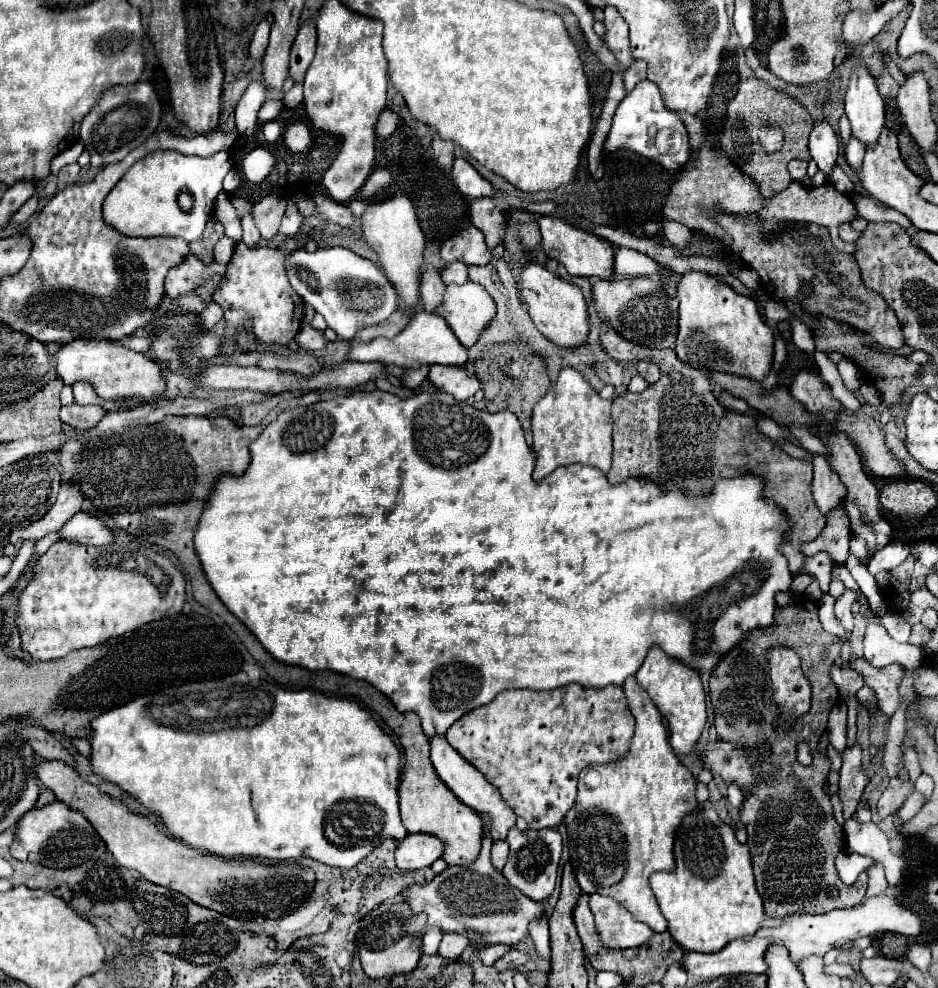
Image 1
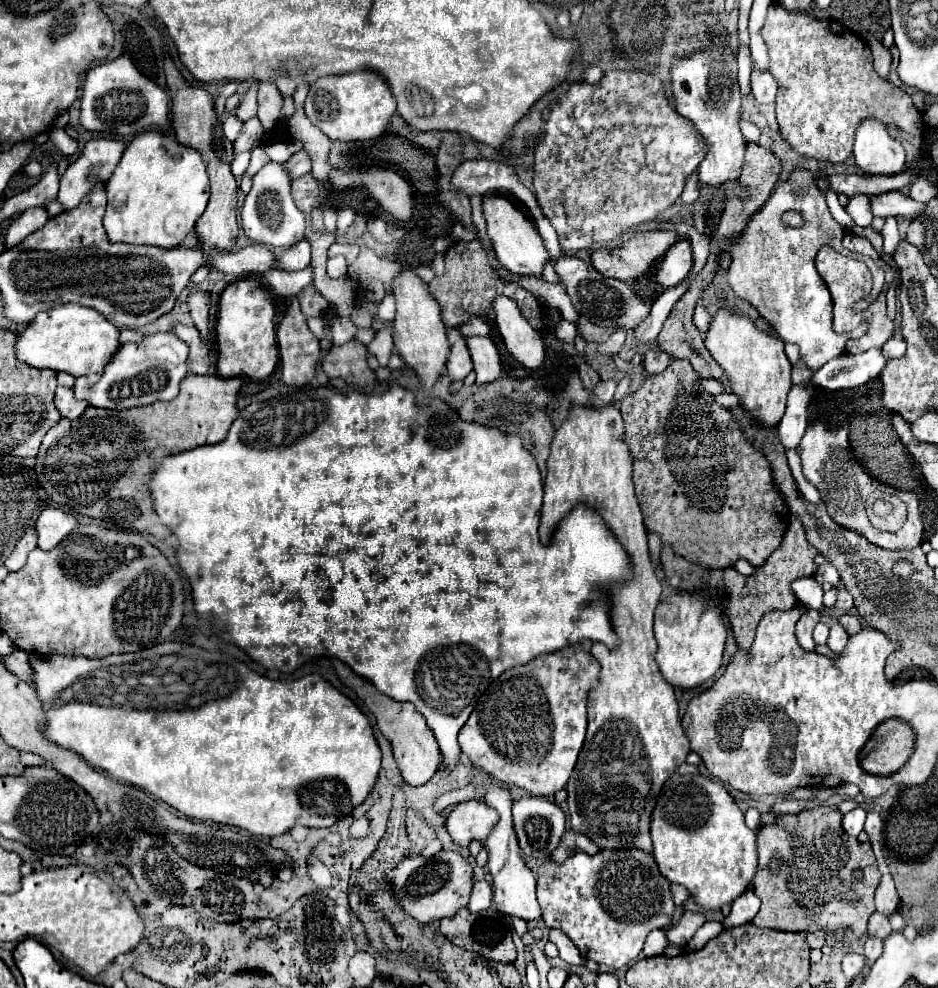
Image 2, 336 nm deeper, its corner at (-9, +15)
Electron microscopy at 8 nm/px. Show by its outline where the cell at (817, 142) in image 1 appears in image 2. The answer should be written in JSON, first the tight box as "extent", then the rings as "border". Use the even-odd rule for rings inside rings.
{"extent":[845,194,873,226],"border":[[[855,194],[849,198],[849,204],[845,206],[847,214],[855,220],[857,226],[869,226],[871,220],[873,220],[873,214],[871,214],[871,198],[865,196],[865,194]]]}

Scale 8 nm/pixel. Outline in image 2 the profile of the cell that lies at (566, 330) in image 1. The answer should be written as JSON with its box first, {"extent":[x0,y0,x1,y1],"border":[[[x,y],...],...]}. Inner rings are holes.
{"extent":[483,196,549,278],"border":[[[483,196],[483,212],[487,220],[487,232],[495,246],[499,262],[517,276],[543,278],[543,268],[549,260],[549,250],[545,248],[545,242],[539,236],[535,224],[523,212],[519,212],[507,198]]]}

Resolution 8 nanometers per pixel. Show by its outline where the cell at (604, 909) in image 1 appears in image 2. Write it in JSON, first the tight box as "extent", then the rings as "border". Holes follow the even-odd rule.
{"extent":[537,850,675,968],"border":[[[629,850],[599,852],[595,856],[577,852],[569,856],[569,862],[565,864],[555,864],[553,860],[543,864],[539,868],[537,900],[547,928],[563,930],[579,948],[585,960],[593,960],[609,968],[623,968],[629,962],[633,962],[641,954],[645,936],[651,930],[667,928],[671,924],[671,916],[675,910],[669,892],[669,882],[659,874],[653,856],[645,856],[643,852],[629,852]]]}

